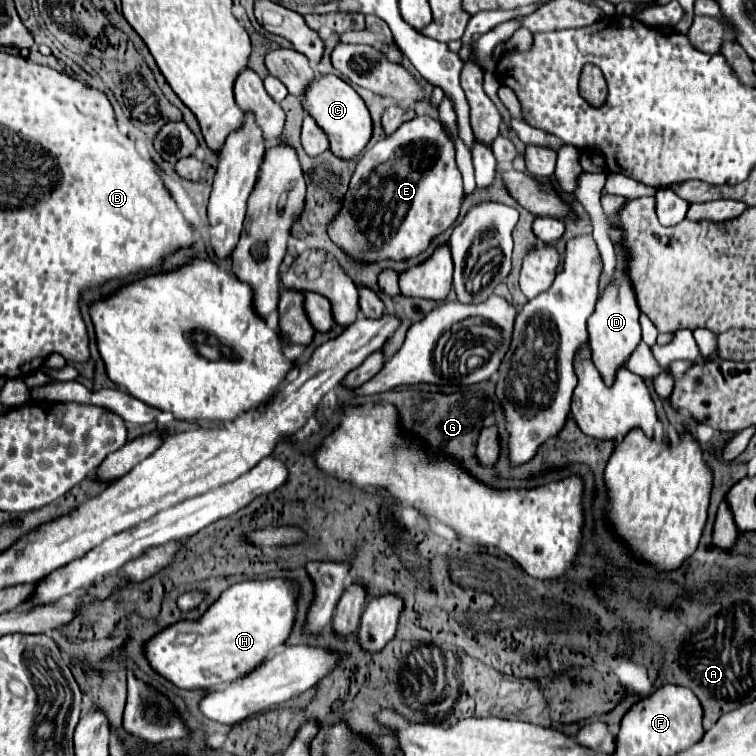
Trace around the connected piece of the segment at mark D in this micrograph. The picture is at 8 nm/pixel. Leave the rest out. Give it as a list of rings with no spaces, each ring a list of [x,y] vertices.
[[[613,224],[611,228],[611,238],[615,240],[615,272],[613,276],[609,276],[609,284],[605,286],[601,298],[597,300],[597,306],[589,318],[589,344],[593,350],[593,364],[595,368],[601,372],[603,380],[607,384],[611,384],[615,380],[615,372],[619,370],[619,366],[625,364],[625,360],[633,354],[635,346],[641,340],[641,326],[639,326],[639,304],[635,302],[635,288],[631,286],[629,278],[627,278],[627,262],[631,260],[631,254],[627,250],[627,244],[623,242],[621,236],[621,226]]]

